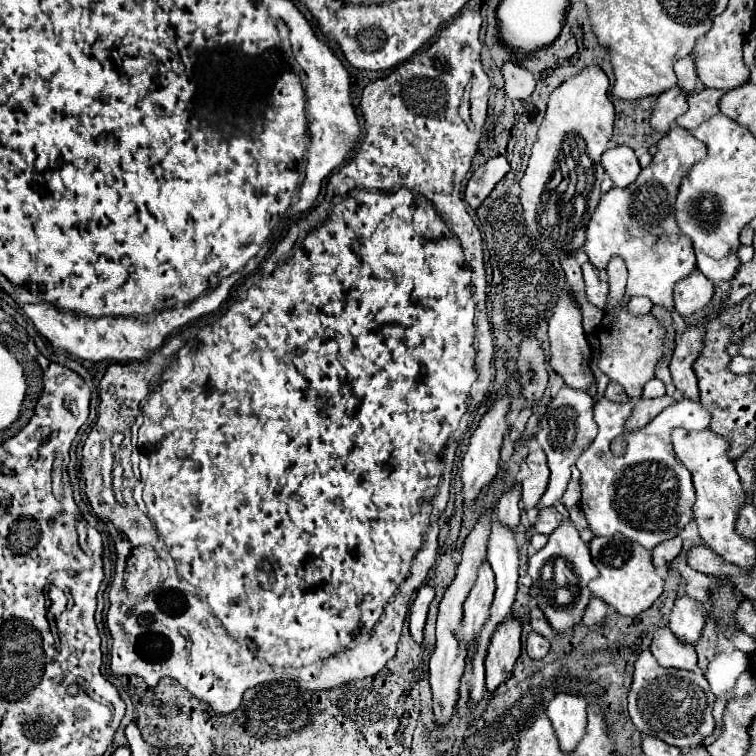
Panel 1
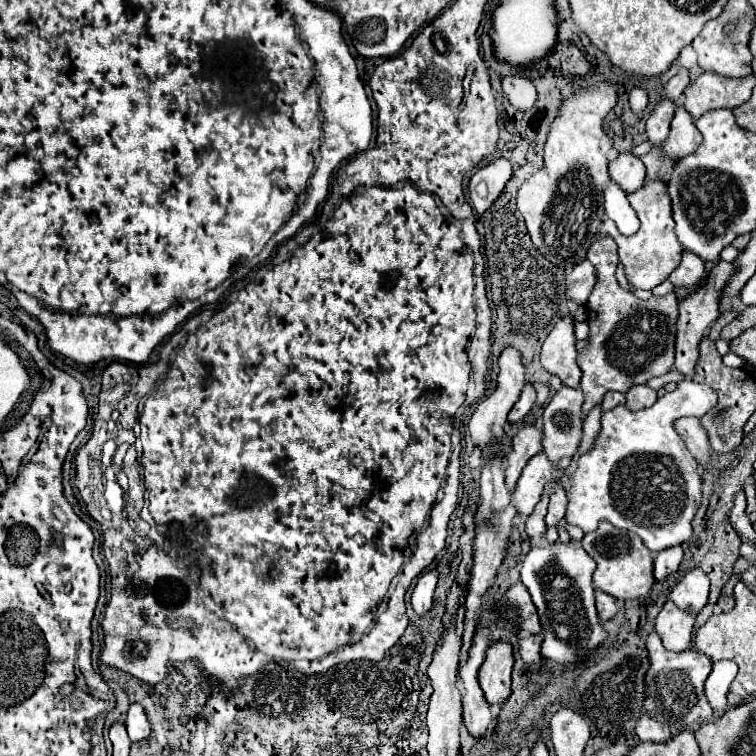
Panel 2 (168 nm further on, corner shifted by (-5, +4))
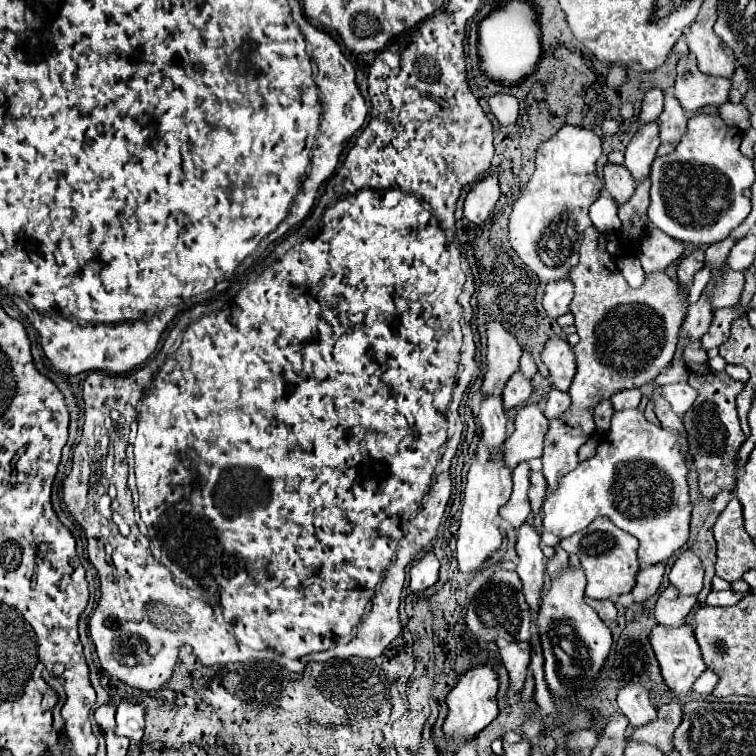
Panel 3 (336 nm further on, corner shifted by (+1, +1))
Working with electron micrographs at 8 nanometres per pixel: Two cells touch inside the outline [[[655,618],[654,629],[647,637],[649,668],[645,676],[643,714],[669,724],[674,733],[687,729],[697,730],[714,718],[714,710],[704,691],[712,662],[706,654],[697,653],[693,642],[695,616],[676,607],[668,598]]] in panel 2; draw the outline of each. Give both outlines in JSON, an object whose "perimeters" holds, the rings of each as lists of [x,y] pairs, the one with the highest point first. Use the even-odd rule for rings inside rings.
{"perimeters":[[[[668,598],[665,603],[663,603],[663,607],[660,613],[655,618],[654,629],[658,636],[660,636],[660,640],[662,640],[662,644],[664,644],[664,648],[667,648],[667,651],[673,652],[684,652],[690,651],[690,649],[694,648],[693,642],[693,629],[694,627],[694,619],[695,616],[692,615],[691,612],[686,612],[676,607],[676,604],[673,603],[670,598]]],[[[655,631],[647,637],[646,647],[649,668],[645,676],[643,714],[669,724],[674,733],[687,729],[695,731],[703,723],[709,723],[715,714],[706,698],[704,685],[708,675],[712,672],[713,660],[706,654],[697,653],[695,647],[684,652],[667,651]]]]}

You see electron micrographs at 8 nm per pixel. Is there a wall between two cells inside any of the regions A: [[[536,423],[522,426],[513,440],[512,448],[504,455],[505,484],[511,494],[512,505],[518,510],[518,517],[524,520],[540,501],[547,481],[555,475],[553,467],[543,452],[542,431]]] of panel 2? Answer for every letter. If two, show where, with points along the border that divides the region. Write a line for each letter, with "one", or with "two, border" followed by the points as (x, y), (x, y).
A: two, border (542, 452), (540, 451), (535, 454), (523, 467), (512, 494)

